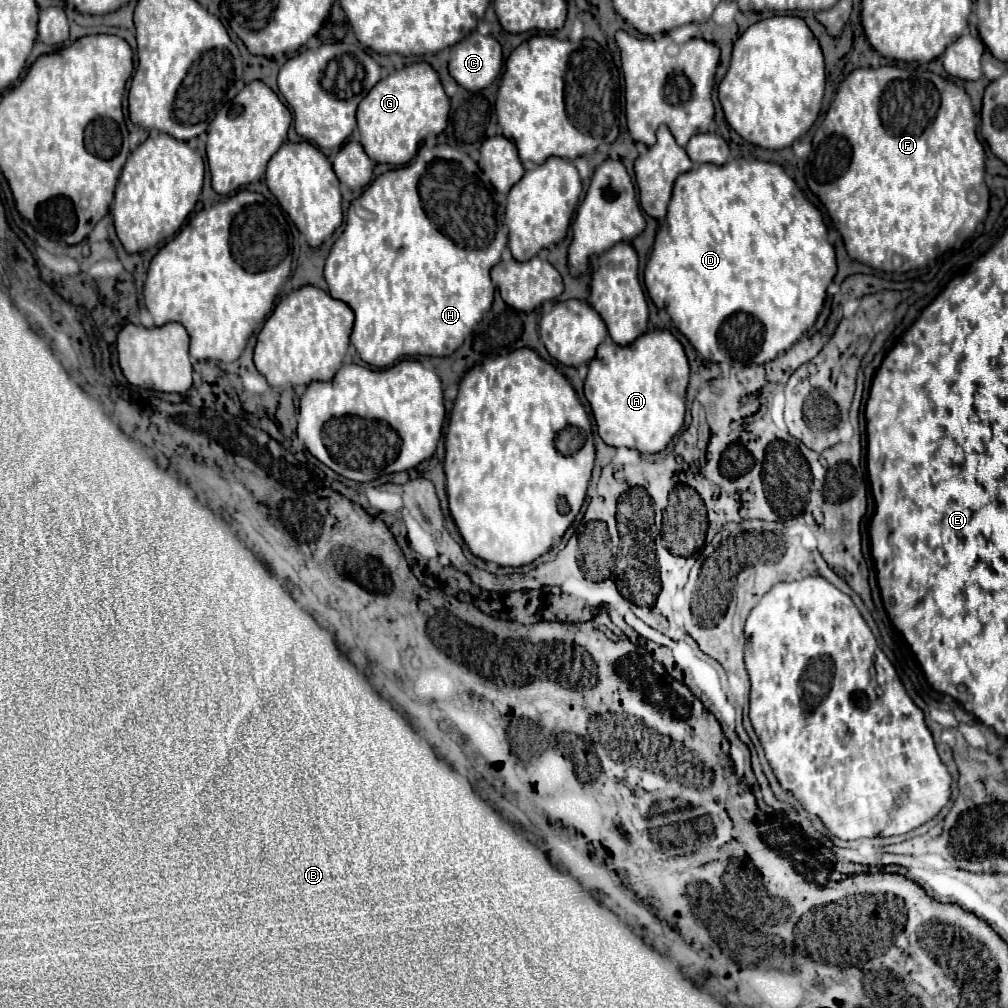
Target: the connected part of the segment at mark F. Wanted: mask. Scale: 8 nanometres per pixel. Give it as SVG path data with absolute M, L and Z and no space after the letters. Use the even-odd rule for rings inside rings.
M881 66L877 70L871 68L859 68L851 72L843 84L839 86L835 100L831 102L831 108L825 114L825 120L821 122L817 138L813 138L813 152L809 156L809 178L807 186L821 204L825 206L827 214L835 222L837 232L843 236L847 254L871 268L885 270L885 272L907 272L915 268L923 268L931 258L947 252L949 248L955 246L957 238L969 238L975 232L975 226L987 216L987 204L989 204L989 194L985 198L985 188L983 188L983 176L985 176L985 152L981 142L977 140L975 132L975 112L971 106L971 98L967 96L965 88L933 74L933 72L905 72L903 68L897 66Z

